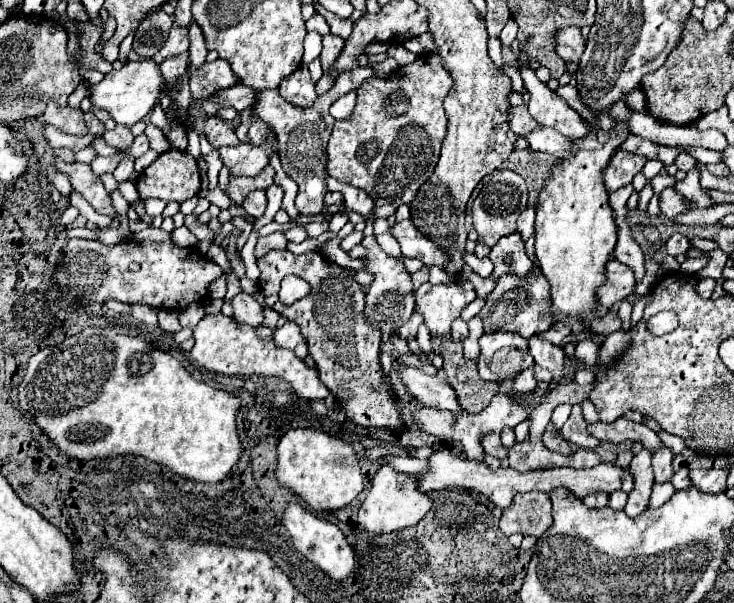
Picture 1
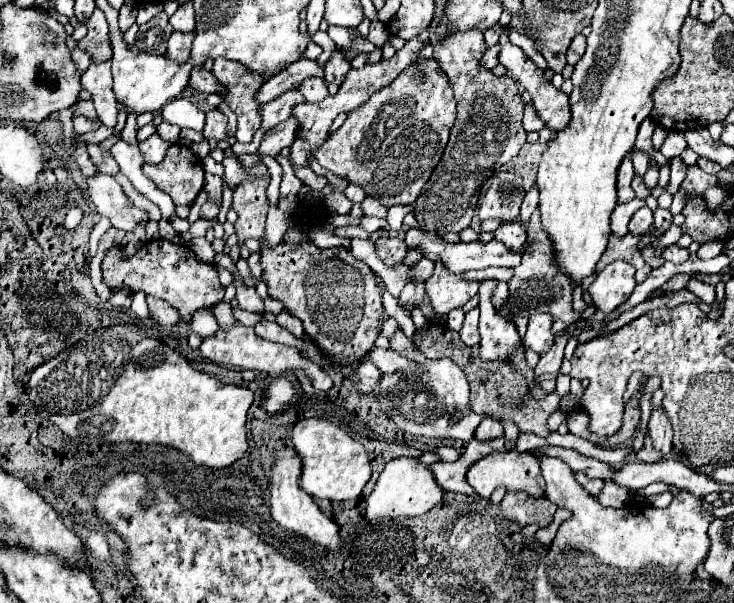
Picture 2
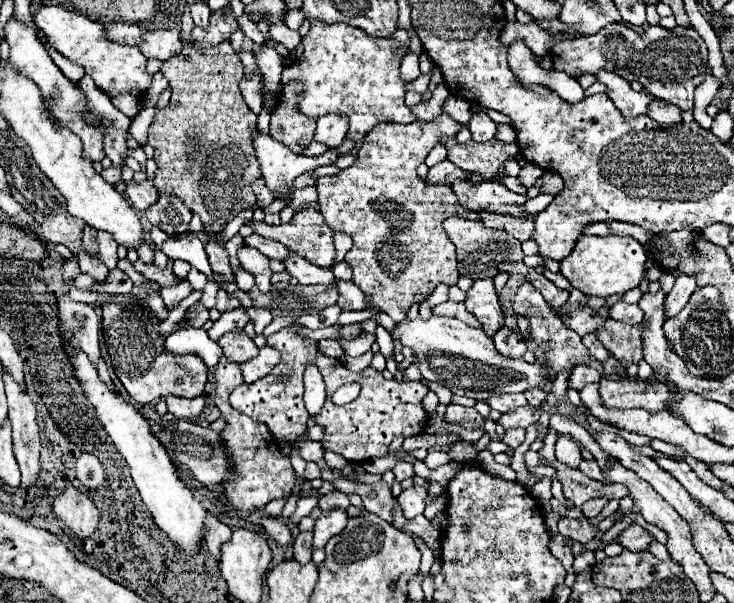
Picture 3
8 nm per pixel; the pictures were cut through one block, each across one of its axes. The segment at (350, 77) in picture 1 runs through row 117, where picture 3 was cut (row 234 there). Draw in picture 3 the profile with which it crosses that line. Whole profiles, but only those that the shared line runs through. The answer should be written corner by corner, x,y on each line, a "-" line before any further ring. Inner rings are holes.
302,208
296,212
296,216
280,226
268,226
266,222
253,220
247,221
245,224
250,225
254,234
260,234
268,240
276,240
280,244
284,244
288,250
296,252
298,256
306,258
308,262
320,266
320,268
332,268
334,258
336,258
336,248
334,248
334,240
332,240
332,230
328,228
328,224
324,222
324,216
314,210
314,208

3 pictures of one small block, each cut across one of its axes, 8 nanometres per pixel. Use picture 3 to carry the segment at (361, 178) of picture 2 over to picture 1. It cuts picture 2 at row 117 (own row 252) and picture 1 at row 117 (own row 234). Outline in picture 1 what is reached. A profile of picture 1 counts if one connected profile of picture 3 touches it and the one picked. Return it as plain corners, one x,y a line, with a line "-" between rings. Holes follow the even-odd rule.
422,54
416,58
416,62
394,70
388,78
370,78
368,82
364,82
358,90
354,114
348,120
338,120
334,124
326,148
328,176
352,184
356,188
362,188
376,202
376,206
384,204
400,206
412,202
418,188
430,178
440,156
440,146
448,126
442,102
448,96
450,88
452,76
440,66
438,54

